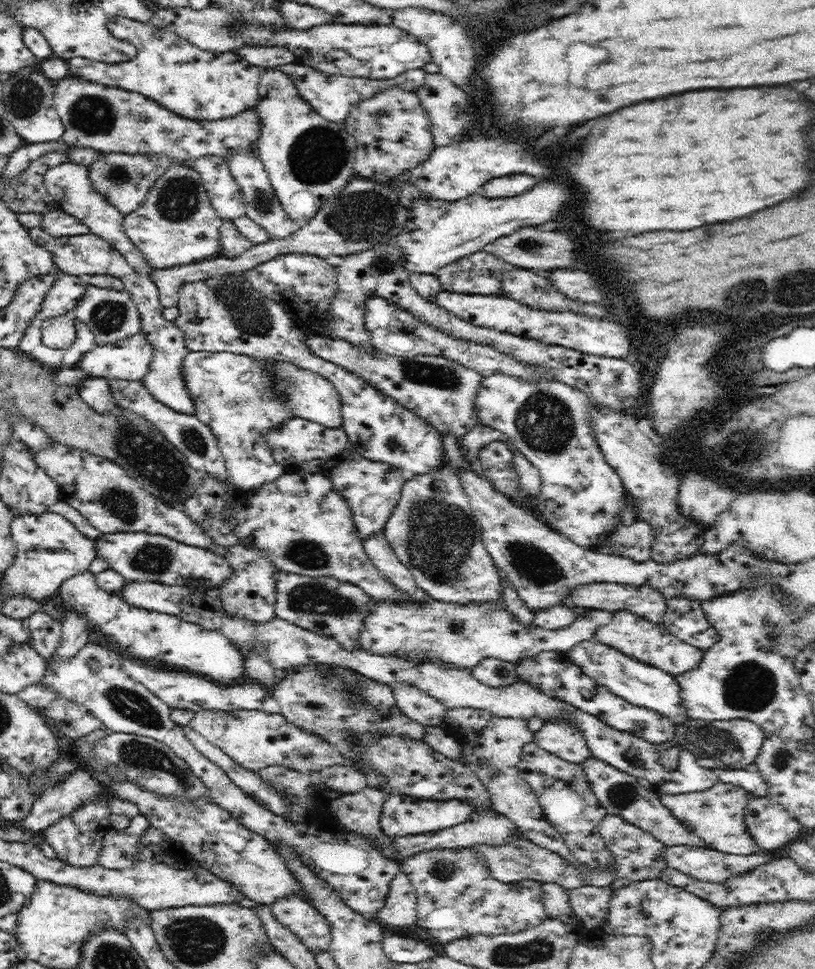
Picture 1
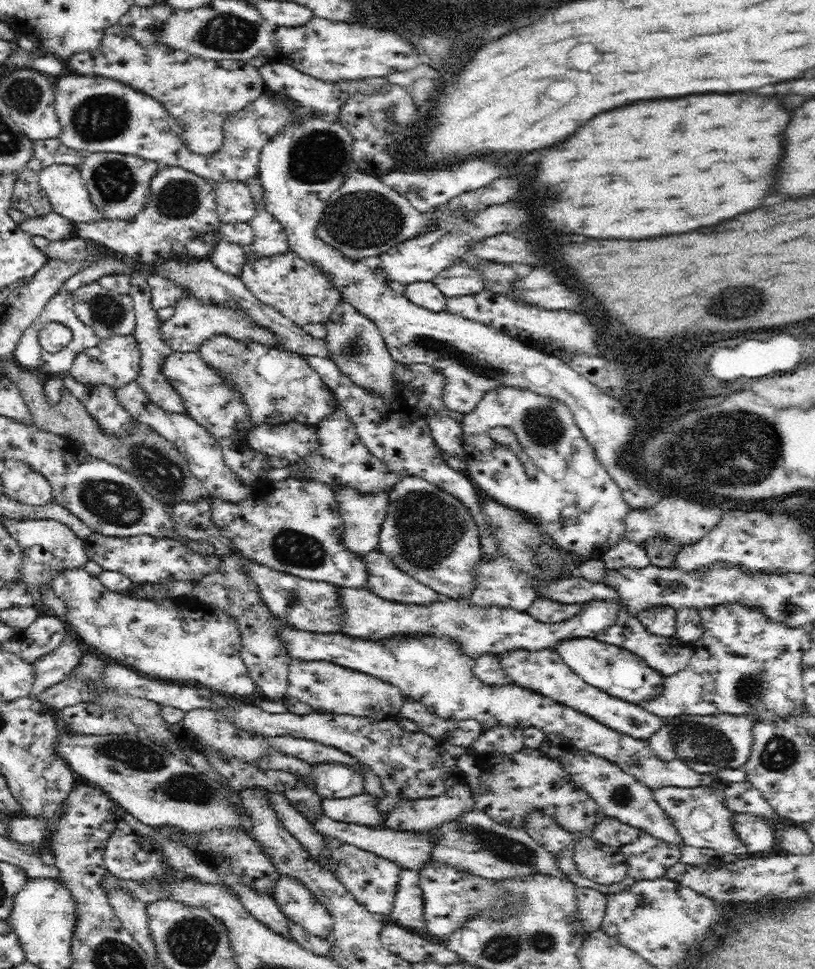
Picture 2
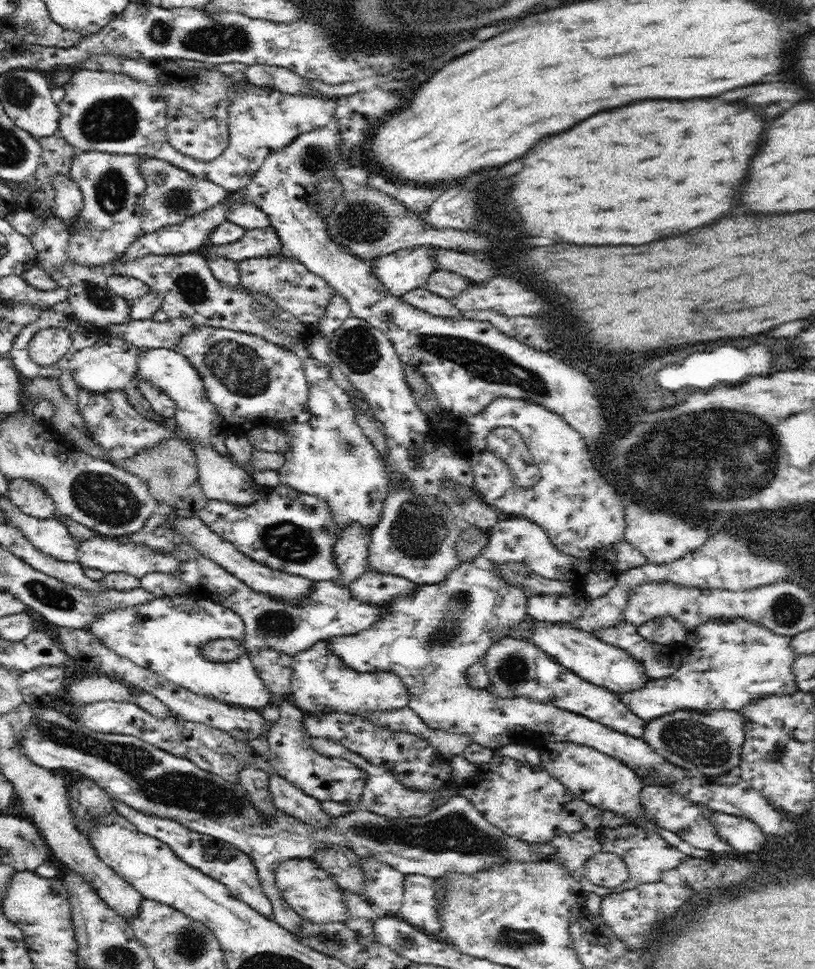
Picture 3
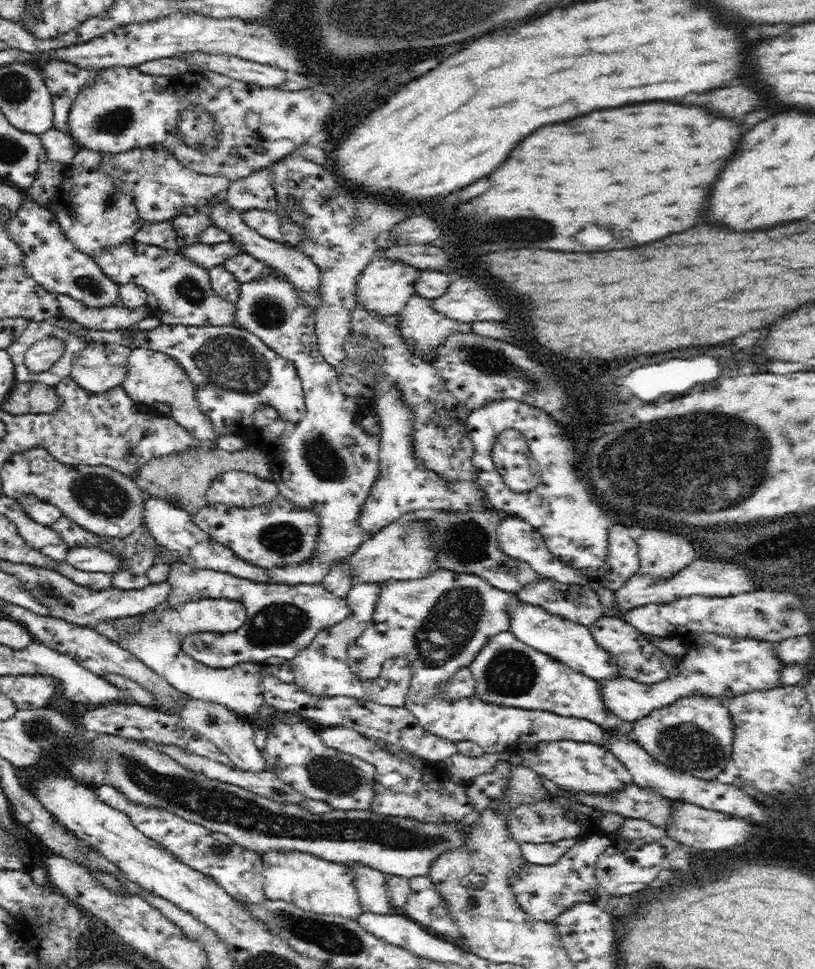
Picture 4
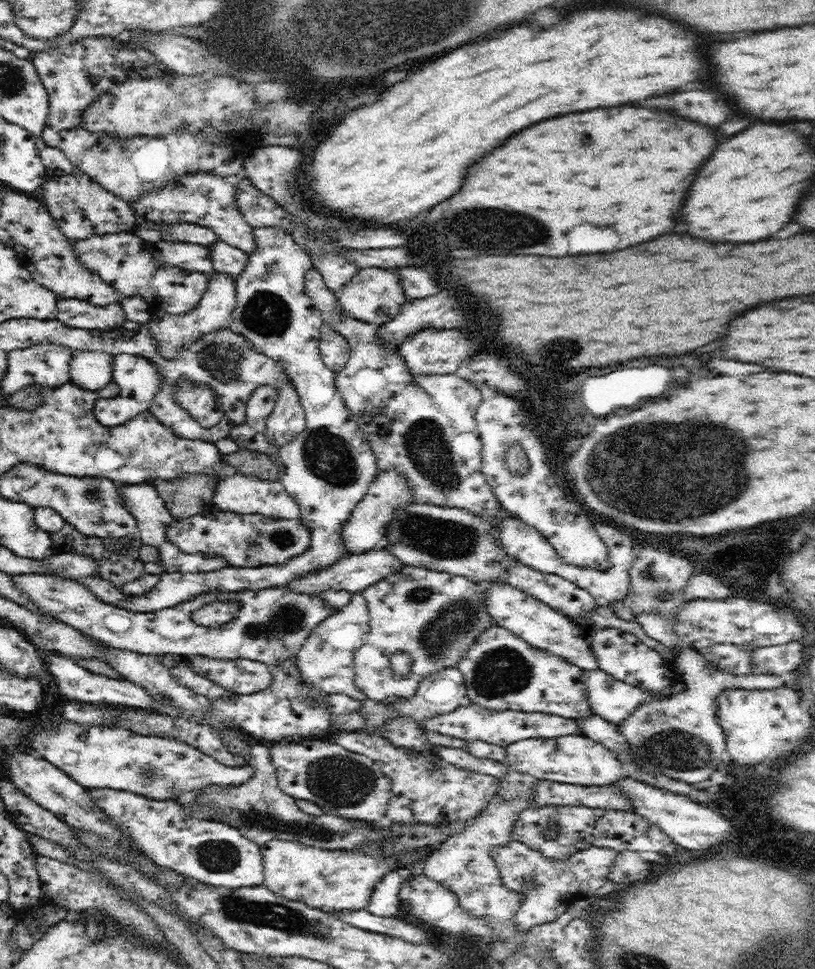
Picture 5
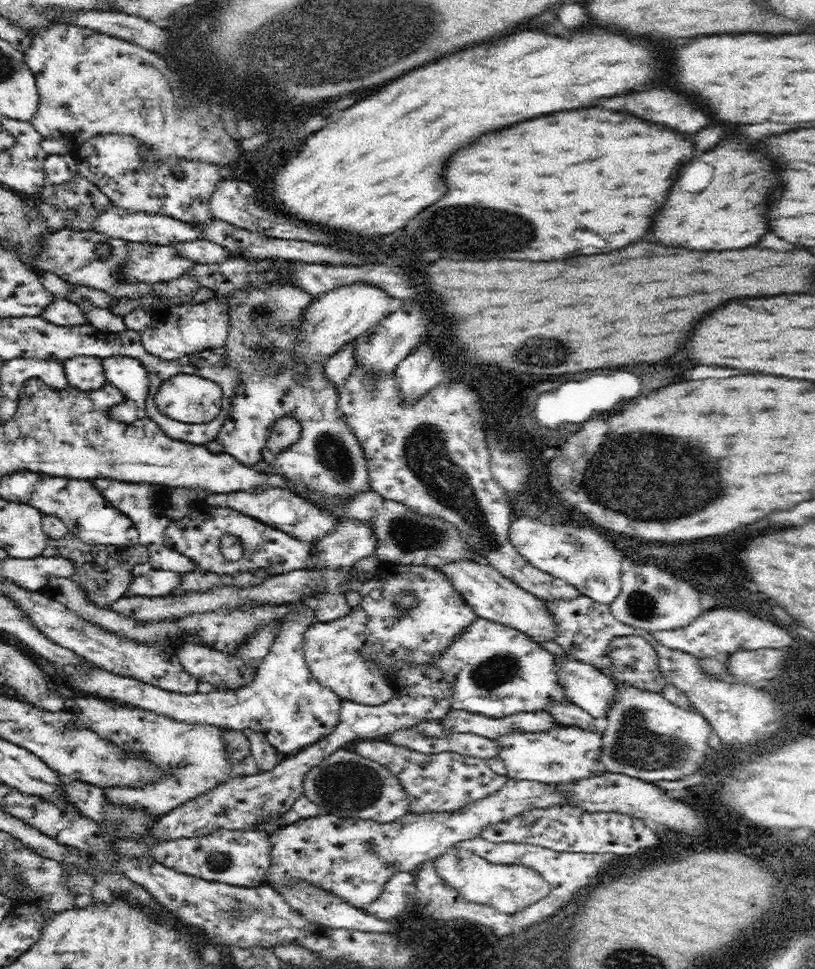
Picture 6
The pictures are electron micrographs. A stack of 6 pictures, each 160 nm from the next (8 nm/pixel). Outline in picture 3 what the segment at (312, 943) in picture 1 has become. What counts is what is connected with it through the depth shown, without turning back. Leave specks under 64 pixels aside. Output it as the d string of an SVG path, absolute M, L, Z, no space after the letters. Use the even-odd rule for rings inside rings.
M290 859L283 862L276 869L277 887L282 896L303 920L312 924L344 923L346 907L342 904L342 897L338 895L338 885L334 879L318 868L312 859Z

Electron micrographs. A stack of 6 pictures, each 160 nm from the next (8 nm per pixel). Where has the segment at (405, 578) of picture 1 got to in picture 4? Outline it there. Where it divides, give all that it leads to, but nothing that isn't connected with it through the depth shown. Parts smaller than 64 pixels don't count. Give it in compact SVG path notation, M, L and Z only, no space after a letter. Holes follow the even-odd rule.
M354 582L347 594L347 603L352 606L352 616L339 625L318 633L314 640L304 650L301 650L291 663L294 669L293 683L302 691L310 695L323 697L352 697L370 699L374 703L404 707L410 679L412 677L412 662L404 658L388 658L380 674L376 678L364 680L351 669L346 656L346 646L350 644L372 619L376 610L382 587L386 582Z

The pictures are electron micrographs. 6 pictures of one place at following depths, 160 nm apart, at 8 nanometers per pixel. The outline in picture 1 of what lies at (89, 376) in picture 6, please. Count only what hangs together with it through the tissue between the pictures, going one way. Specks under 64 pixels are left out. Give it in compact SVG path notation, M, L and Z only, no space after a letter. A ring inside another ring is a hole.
M138 333L114 344L96 345L84 355L80 365L90 377L142 381L149 371L154 353L146 335Z

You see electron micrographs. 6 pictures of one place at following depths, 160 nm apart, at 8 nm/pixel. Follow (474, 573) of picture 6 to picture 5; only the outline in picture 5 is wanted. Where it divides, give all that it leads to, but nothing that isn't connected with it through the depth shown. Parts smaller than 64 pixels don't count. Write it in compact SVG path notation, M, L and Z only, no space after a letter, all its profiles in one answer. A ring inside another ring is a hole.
M507 582L486 586L487 604L490 615L502 628L518 635L530 646L546 651L583 671L600 670L596 653L592 650L588 637L572 619L558 613L546 603L511 587Z

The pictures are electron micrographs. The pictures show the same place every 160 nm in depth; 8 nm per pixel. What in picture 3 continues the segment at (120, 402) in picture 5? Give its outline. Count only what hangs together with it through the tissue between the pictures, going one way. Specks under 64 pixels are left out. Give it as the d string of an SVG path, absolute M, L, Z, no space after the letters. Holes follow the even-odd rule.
M150 349L149 353L139 356L138 368L141 376L159 386L177 402L174 417L184 432L202 442L209 442L222 457L232 458L224 442L232 434L242 434L243 428L230 422L210 400L204 377L185 354L170 349Z

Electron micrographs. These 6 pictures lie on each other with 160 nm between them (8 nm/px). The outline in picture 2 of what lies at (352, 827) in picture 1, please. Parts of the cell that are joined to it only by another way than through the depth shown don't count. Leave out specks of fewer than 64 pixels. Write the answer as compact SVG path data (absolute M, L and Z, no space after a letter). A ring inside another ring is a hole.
M365 790L348 798L325 798L322 806L324 814L336 822L359 824L370 828L384 825L379 798Z

